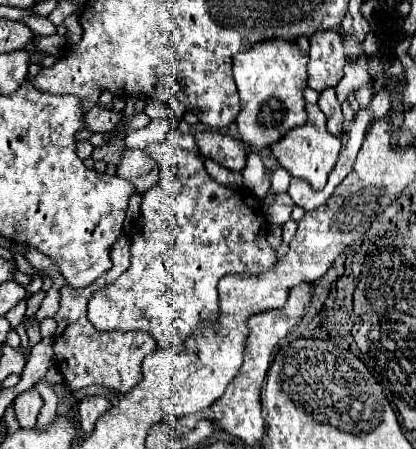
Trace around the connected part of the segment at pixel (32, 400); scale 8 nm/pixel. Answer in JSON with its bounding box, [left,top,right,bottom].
[17,389,43,429]

